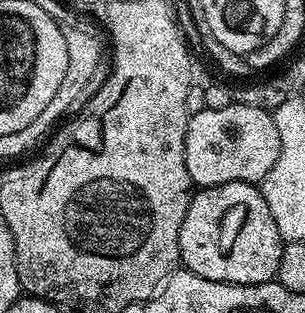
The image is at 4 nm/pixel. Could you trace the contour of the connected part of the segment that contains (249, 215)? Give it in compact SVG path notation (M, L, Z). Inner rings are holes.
M229 182L218 184L212 188L199 188L191 197L191 205L185 214L185 222L181 222L179 231L179 259L182 267L188 272L197 274L201 278L209 278L213 282L225 282L226 284L270 284L277 274L277 262L281 262L281 250L284 241L277 230L277 222L273 222L273 214L269 214L269 206L265 206L265 198L262 191L256 185L245 182Z

